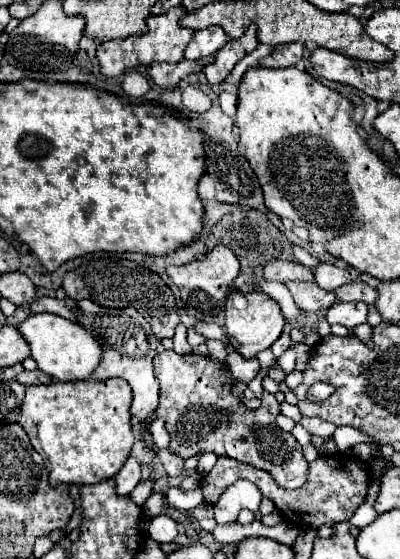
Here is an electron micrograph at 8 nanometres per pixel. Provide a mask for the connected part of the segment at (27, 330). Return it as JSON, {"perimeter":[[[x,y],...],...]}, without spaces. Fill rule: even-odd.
{"perimeter":[[[48,312],[44,314],[30,314],[24,322],[18,324],[18,332],[24,336],[24,340],[30,346],[32,358],[36,360],[38,368],[62,382],[76,382],[86,380],[92,370],[98,366],[102,358],[102,348],[96,338],[92,338],[80,324],[70,322],[62,316],[52,316]]]}

